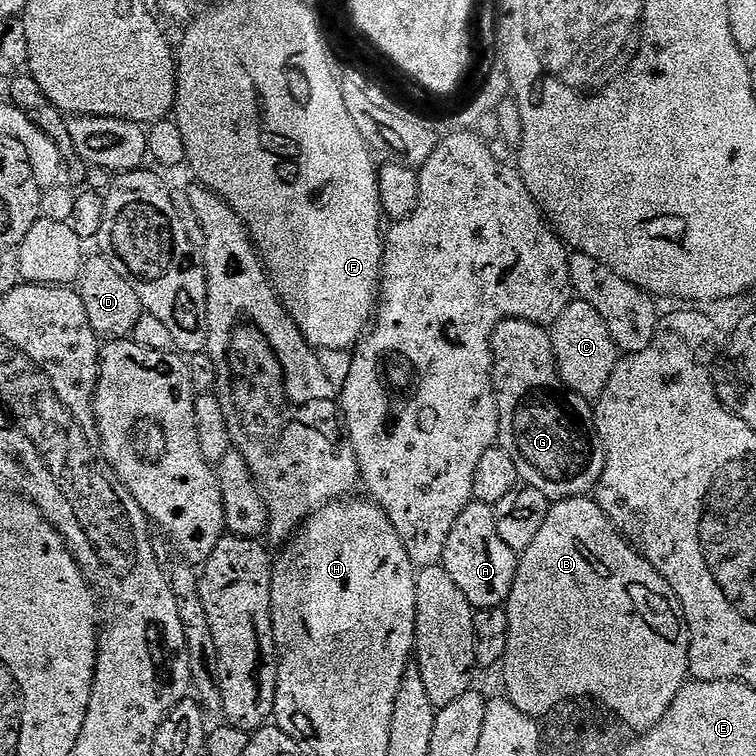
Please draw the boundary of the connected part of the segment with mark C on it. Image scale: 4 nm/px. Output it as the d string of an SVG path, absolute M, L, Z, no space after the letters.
M573 299L566 310L562 310L555 324L551 325L550 331L556 365L564 385L579 396L599 398L602 390L606 390L606 382L610 382L610 374L614 374L618 359L616 343L614 338L610 338L610 330L606 330L606 322L602 322L602 314L598 314L594 306Z

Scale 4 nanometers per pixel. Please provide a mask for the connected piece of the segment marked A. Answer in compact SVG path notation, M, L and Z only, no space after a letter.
M473 502L466 506L466 510L462 510L462 514L458 514L458 522L454 522L454 530L450 530L450 538L446 542L442 561L442 567L450 574L450 578L454 578L458 590L466 594L473 609L505 607L516 581L518 556L510 550L510 546L506 546L506 542L502 542L502 534L498 534L498 526L494 522L492 509L493 505Z

